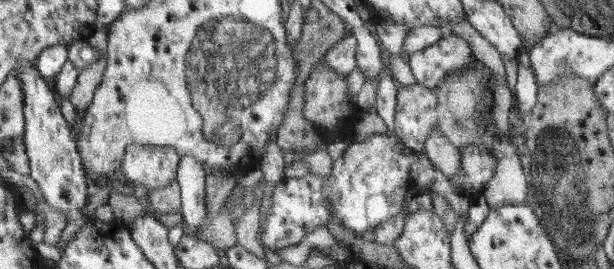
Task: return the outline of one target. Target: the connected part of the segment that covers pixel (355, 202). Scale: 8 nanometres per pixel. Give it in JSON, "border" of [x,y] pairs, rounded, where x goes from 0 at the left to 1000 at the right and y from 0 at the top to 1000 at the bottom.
{"border":[[[609,498],[591,524],[577,520],[555,584],[547,587],[542,621],[534,654],[503,643],[495,662],[459,662],[443,725],[440,799],[427,866],[428,926],[451,941],[463,918],[492,903],[502,866],[531,844],[533,822],[537,836],[541,792],[580,874],[596,866],[648,803],[666,732],[704,714],[723,721],[746,807],[765,784],[765,743],[738,688],[736,662],[717,636],[692,561],[668,554],[645,498]]]}

